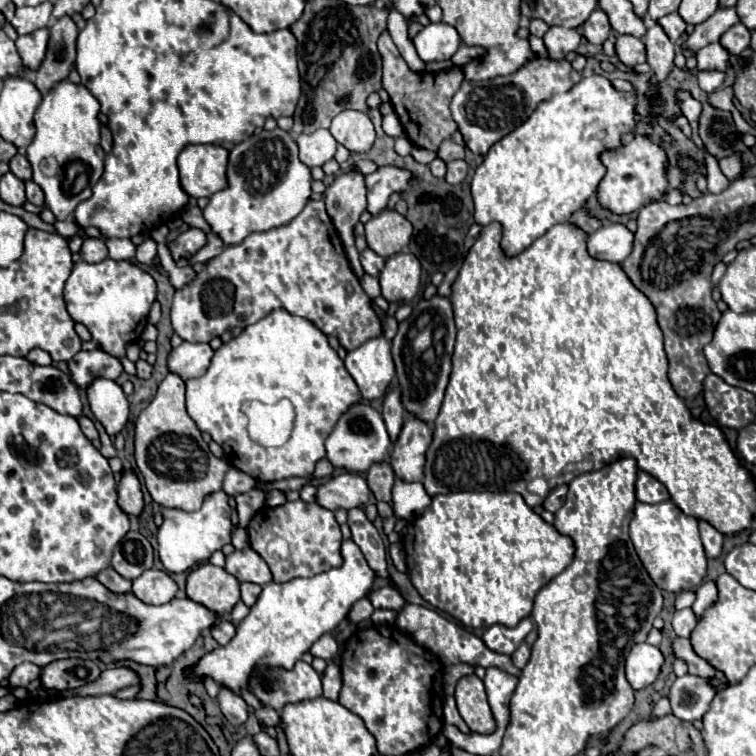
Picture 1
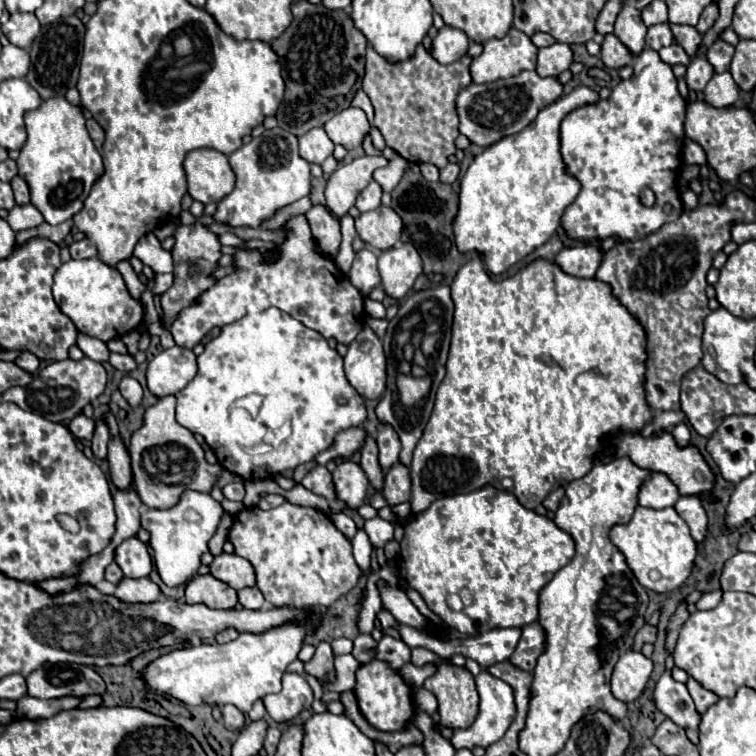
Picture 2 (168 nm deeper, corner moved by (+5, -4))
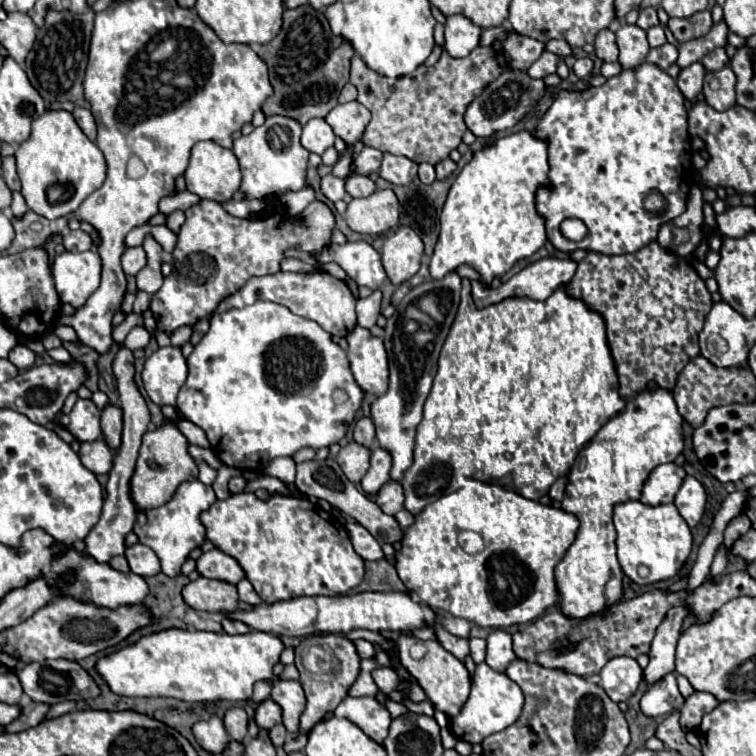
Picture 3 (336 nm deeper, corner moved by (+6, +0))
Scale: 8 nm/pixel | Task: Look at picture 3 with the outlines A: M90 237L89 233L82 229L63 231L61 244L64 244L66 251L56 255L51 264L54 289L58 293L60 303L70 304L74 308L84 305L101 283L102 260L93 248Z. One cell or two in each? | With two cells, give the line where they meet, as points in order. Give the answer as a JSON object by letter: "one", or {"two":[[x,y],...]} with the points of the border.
{"A":{"two":[[93,248],[83,251],[66,251]]}}

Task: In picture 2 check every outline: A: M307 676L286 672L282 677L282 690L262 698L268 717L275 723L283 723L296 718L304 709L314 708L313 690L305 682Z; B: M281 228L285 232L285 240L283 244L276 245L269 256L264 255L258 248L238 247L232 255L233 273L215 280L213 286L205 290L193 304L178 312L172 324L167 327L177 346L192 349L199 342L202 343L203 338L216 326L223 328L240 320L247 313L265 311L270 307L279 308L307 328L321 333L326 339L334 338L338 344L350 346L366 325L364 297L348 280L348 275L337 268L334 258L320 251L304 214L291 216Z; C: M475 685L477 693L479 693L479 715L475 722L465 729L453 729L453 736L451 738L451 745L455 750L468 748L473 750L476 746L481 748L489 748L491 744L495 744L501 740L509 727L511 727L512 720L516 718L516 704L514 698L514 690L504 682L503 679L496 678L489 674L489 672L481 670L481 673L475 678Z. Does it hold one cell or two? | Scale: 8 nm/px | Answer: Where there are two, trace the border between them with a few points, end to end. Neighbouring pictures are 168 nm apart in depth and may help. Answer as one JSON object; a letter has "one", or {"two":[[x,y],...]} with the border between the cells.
{"A":"one","B":"one","C":"one"}

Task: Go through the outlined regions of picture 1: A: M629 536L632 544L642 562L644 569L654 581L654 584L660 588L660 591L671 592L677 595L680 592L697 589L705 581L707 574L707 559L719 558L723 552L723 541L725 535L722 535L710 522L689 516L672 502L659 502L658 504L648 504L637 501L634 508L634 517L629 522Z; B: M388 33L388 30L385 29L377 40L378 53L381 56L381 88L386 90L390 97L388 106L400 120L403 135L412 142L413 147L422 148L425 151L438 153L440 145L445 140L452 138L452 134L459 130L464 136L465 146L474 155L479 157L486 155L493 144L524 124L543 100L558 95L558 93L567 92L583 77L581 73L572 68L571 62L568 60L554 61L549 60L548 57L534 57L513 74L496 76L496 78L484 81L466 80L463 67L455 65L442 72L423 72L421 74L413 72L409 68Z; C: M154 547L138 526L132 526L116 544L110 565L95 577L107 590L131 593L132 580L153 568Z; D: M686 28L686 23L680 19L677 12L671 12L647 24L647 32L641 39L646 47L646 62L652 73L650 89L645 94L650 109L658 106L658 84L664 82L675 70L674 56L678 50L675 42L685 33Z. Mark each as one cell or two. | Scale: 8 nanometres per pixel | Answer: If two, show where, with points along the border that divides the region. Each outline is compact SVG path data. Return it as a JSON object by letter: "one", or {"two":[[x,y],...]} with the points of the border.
{"A":{"two":[[698,519],[699,538],[707,558]]},"B":{"two":[[465,79],[459,85],[449,103],[450,113],[459,129]]},"C":{"two":[[110,565],[121,574],[131,581]]},"D":{"two":[[657,21],[656,23],[674,43]]}}

